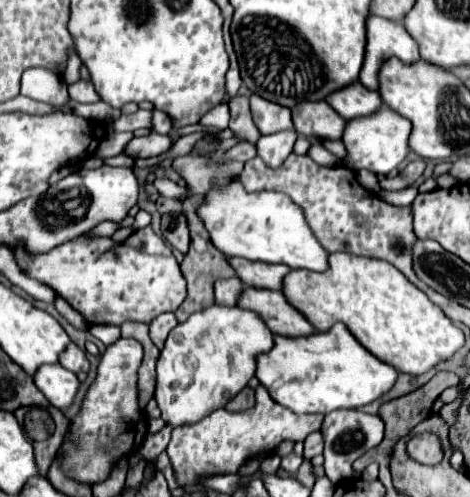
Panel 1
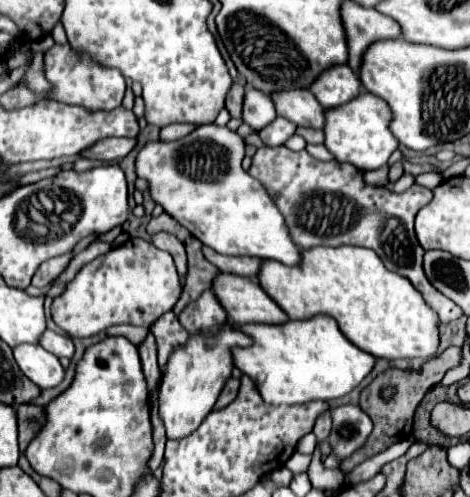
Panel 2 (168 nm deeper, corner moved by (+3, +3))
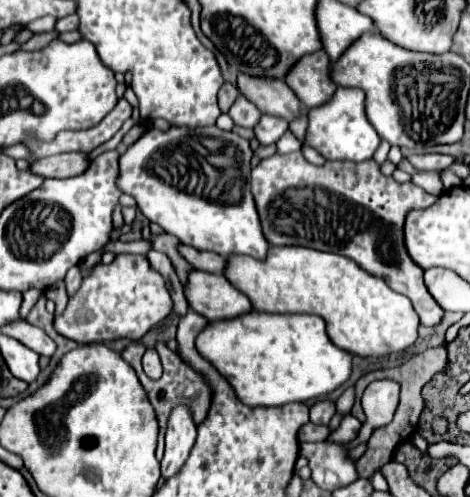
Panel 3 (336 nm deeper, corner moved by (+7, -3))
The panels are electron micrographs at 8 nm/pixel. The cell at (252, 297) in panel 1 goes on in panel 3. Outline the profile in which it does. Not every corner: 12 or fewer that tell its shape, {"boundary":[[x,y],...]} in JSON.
{"boundary":[[194,270],[184,292],[210,322],[254,312],[224,274]]}

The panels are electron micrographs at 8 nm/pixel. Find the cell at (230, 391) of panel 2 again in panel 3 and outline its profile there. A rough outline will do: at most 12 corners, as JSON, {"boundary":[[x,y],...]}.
{"boundary":[[156,342],[164,374],[150,380],[136,370],[160,426],[158,460],[164,454],[168,410],[192,406],[204,422],[212,388],[166,342]]}

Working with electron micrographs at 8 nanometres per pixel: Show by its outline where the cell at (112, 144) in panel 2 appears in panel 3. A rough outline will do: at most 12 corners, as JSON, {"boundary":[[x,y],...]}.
{"boundary":[[66,152],[30,170],[44,178],[84,174],[92,160],[86,152]]}

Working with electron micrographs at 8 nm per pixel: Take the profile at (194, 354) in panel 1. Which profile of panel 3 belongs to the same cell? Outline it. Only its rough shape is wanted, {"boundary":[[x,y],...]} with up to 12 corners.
{"boundary":[[174,406],[166,426],[162,476],[186,462],[196,440],[190,406]]}

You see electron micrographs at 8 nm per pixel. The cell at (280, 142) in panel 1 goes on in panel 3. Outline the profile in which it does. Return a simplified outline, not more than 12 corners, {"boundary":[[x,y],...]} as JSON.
{"boundary":[[264,114],[254,128],[260,144],[276,144],[288,122]]}

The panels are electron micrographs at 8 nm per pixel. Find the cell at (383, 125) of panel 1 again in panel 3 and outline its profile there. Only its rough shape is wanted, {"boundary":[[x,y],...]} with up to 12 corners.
{"boundary":[[340,88],[310,110],[306,146],[326,160],[370,160],[380,136],[366,94]]}

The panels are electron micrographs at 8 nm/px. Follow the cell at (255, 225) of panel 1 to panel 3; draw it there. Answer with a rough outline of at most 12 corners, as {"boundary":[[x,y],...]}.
{"boundary":[[148,130],[118,186],[182,244],[264,260],[252,148]]}

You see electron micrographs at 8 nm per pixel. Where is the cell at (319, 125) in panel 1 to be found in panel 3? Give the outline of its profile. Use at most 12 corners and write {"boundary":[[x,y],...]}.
{"boundary":[[238,76],[238,88],[264,114],[286,122],[302,102],[286,82]]}

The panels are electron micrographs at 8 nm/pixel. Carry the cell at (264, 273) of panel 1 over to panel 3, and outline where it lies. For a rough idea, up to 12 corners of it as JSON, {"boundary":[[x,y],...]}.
{"boundary":[[180,246],[180,254],[196,268],[212,274],[226,272],[220,254]]}

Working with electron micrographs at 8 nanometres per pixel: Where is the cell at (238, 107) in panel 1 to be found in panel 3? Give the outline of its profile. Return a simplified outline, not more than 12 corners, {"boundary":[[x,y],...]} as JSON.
{"boundary":[[228,82],[218,94],[220,110],[228,112],[238,98],[238,88]]}

